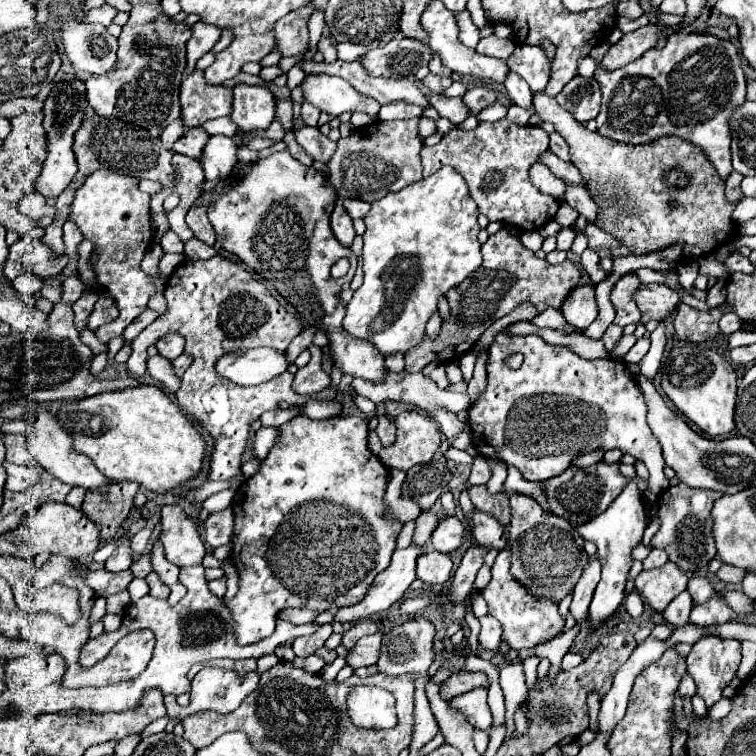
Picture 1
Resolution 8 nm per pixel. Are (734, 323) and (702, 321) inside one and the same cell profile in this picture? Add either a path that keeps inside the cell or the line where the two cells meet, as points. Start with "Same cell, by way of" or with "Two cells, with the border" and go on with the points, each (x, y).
Two cells, with the border (722, 334), (720, 332), (719, 321), (723, 315)

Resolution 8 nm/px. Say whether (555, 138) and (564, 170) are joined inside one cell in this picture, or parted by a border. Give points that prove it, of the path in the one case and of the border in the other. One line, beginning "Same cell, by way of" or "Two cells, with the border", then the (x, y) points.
Two cells, with the border (549, 151), (553, 152), (556, 156), (558, 156), (558, 158), (571, 162)

